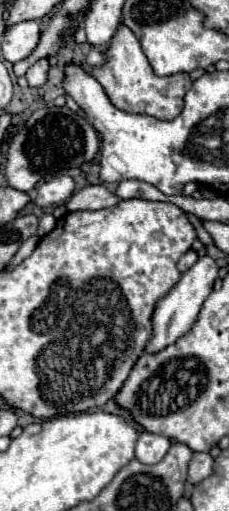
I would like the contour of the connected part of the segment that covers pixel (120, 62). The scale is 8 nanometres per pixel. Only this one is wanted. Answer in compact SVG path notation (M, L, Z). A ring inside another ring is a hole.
M124 24L118 26L114 38L108 42L104 50L104 64L98 68L92 68L90 74L100 82L106 96L118 110L148 114L160 120L172 120L180 114L180 110L184 108L184 94L192 86L192 80L188 74L174 74L166 78L156 76L138 44L138 38Z

